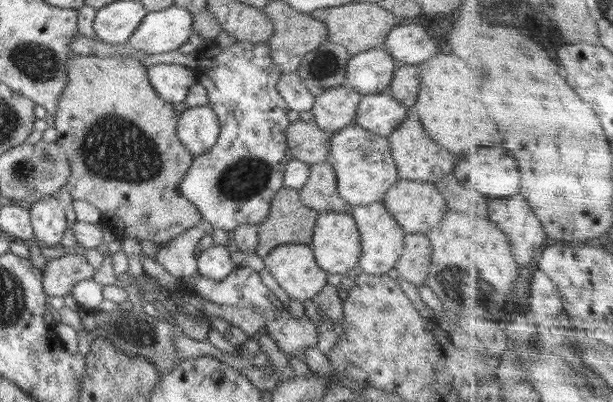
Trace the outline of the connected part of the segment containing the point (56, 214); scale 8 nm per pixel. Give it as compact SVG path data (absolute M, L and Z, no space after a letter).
M43 196L28 205L35 241L46 246L61 246L69 225L57 196Z

